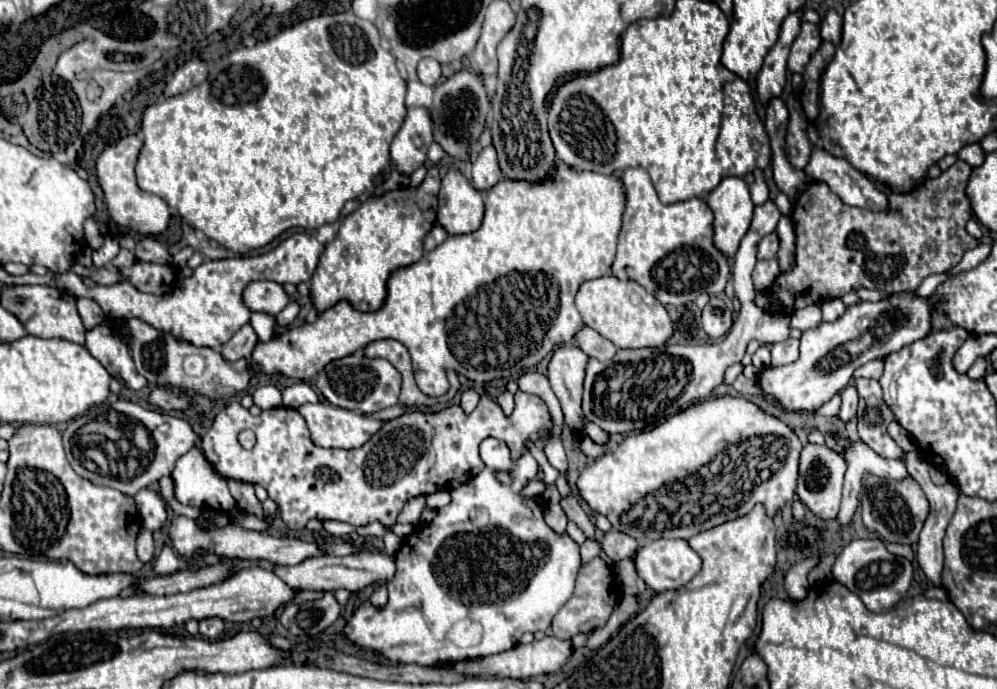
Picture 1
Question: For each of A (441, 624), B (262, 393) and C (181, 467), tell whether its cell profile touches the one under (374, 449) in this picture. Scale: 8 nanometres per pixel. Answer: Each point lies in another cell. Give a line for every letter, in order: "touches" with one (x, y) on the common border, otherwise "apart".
A: touches (483, 458)
B: touches (272, 407)
C: touches (210, 463)

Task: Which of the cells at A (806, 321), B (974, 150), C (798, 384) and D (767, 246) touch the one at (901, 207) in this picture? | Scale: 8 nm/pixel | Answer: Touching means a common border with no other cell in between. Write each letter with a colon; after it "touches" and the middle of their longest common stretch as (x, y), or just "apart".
A: touches (805, 307)
B: touches (966, 163)
C: touches (904, 291)
D: apart

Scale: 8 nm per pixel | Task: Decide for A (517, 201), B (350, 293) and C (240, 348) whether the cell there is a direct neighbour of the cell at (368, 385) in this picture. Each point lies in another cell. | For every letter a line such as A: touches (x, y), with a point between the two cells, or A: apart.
A: touches (334, 360)
B: apart
C: apart

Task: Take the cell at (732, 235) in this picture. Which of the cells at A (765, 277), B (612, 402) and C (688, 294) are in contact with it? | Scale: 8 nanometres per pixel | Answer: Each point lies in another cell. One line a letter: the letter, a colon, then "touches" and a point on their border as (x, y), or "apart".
A: apart
B: touches (744, 236)
C: touches (711, 234)

